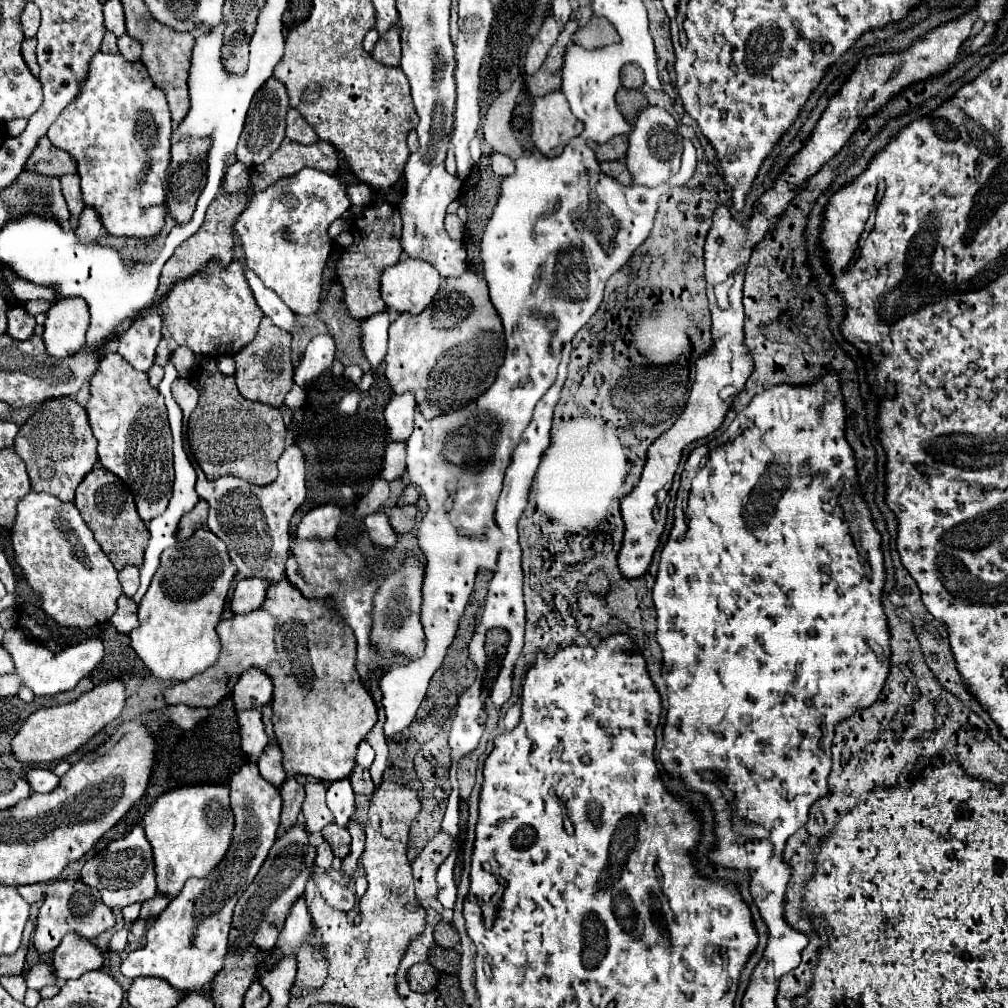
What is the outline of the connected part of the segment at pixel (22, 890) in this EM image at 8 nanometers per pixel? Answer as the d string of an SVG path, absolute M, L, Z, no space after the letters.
M36 883L36 885L22 885L18 887L18 893L32 905L32 903L38 903L42 899L42 887Z

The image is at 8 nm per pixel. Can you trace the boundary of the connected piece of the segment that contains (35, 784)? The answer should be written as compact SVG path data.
M32 769L28 773L28 783L36 793L50 793L60 785L60 777L48 769Z

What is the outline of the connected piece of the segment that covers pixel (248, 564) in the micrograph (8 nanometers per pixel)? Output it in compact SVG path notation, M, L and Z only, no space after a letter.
M290 445L284 449L284 453L278 459L278 477L274 483L258 487L252 485L244 479L238 477L218 477L216 481L208 481L202 469L196 465L198 471L198 483L196 491L200 499L206 499L210 505L210 515L208 515L208 529L226 543L230 561L236 565L240 577L260 577L272 581L282 581L284 575L284 563L288 557L288 547L290 547L290 519L296 513L296 509L302 505L306 499L306 463L304 463L304 451L298 445Z

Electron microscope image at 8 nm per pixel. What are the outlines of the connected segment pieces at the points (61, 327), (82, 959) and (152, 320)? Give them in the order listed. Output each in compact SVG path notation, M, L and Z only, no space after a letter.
M76 297L72 301L58 301L46 313L44 345L46 355L64 359L76 355L84 347L84 335L90 323L90 313L84 301Z
M74 933L66 935L52 953L52 967L58 983L64 983L68 979L78 979L88 971L100 969L102 961L104 957L94 947L94 943Z
M158 313L140 315L130 329L118 339L118 353L138 371L148 371L154 363L154 351L162 337L162 319Z

